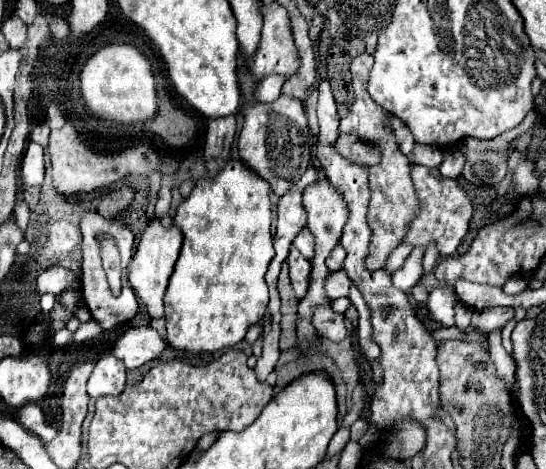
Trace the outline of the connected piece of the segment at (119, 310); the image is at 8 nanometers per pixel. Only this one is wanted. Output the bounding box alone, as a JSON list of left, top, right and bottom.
[81,213,139,329]

